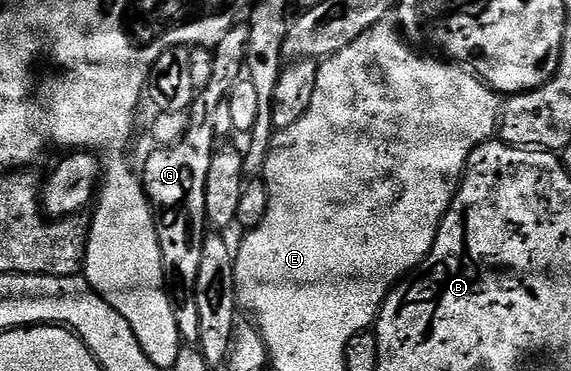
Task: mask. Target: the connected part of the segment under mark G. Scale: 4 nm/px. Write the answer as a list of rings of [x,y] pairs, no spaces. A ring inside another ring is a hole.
[[[234,25],[214,44],[210,83],[192,100],[186,133],[174,146],[153,150],[153,155],[145,161],[142,170],[144,191],[148,195],[148,204],[152,206],[152,220],[156,223],[156,236],[162,253],[164,289],[174,309],[174,321],[177,322],[180,338],[188,345],[199,344],[195,286],[206,236],[206,173],[218,147],[214,126],[211,125],[211,113],[212,108],[221,103],[222,96],[231,92],[241,78],[247,35],[247,26]]]

